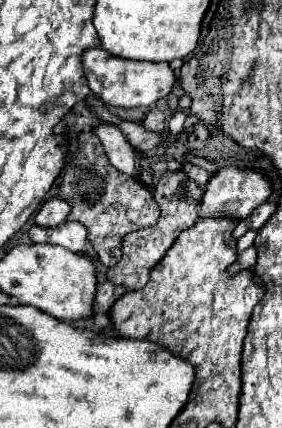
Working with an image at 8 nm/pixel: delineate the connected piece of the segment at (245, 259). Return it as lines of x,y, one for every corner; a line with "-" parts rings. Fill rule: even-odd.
250,246
248,250
240,252
238,258
240,260
230,266
230,272
238,272
238,270
244,270
244,268
252,268
256,264
256,246

